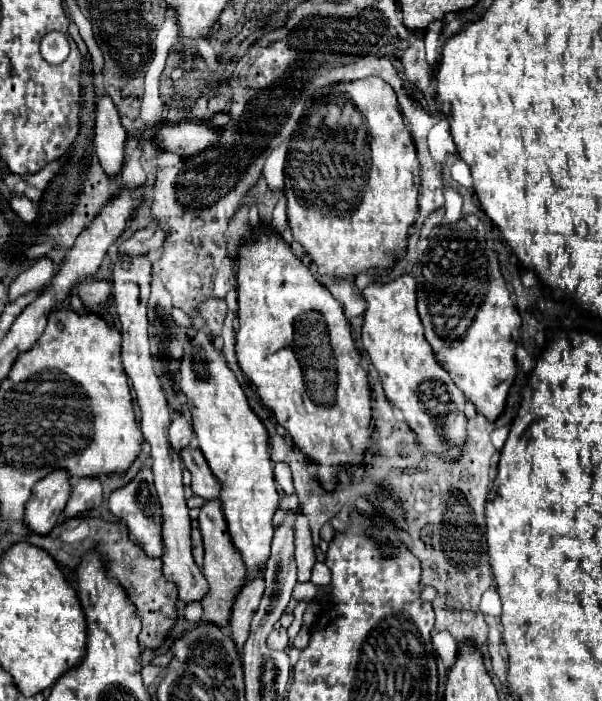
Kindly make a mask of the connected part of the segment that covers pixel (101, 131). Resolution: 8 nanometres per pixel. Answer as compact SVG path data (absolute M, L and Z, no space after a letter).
M102 96L96 104L96 136L94 148L108 178L116 178L124 164L124 142L126 130L122 128L118 110L110 96Z

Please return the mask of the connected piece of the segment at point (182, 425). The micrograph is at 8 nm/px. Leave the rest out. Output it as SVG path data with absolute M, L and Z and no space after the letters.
M174 416L172 424L170 424L170 442L172 442L172 448L176 452L180 452L182 446L186 446L192 438L194 430L192 430L192 424L190 424L190 418L188 416Z

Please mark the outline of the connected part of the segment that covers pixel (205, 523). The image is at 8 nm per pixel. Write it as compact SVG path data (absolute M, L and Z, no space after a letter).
M206 502L200 508L200 516L198 516L198 524L200 524L200 532L204 538L204 576L210 584L210 592L208 596L202 600L202 622L210 622L210 624L218 624L218 628L226 628L228 620L230 620L230 612L232 612L232 604L238 596L238 592L242 590L242 586L246 584L244 580L244 562L240 558L240 554L236 552L236 548L230 544L230 536L226 530L226 522L222 516L222 508L218 502Z

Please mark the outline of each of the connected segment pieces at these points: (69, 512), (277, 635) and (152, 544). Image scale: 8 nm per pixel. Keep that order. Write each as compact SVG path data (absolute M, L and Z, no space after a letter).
M78 478L76 484L72 482L72 494L64 508L64 520L72 518L80 512L100 506L102 502L102 484L98 478Z
M276 628L268 634L266 638L266 646L274 648L274 650L286 650L288 648L288 634L286 628Z
M144 466L140 470L140 474L130 484L126 484L124 488L112 492L110 510L118 520L122 520L128 526L130 538L134 542L138 542L148 556L160 558L164 554L164 544L162 544L162 508L158 504L158 494L154 492L152 470L148 466Z

